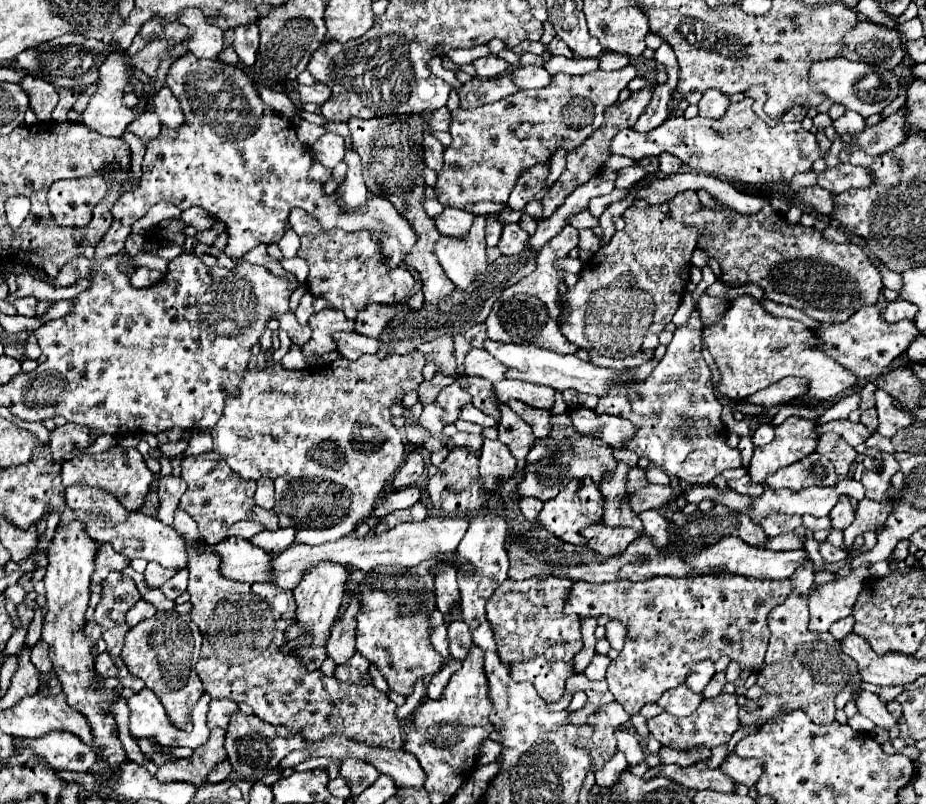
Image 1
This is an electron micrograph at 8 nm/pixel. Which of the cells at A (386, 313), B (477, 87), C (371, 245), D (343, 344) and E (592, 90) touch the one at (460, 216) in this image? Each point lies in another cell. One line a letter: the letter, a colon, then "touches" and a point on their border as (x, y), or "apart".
A: apart
B: apart
C: apart
D: apart
E: touches (454, 207)

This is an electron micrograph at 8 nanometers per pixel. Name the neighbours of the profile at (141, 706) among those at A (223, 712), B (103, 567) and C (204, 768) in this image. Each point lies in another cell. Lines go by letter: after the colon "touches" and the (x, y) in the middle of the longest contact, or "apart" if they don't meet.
A: touches (206, 714)
B: apart
C: touches (205, 741)

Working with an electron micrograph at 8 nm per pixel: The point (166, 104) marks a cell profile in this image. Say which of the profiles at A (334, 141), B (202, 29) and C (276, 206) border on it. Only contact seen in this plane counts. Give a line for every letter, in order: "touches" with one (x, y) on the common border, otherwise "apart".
A: apart
B: apart
C: touches (179, 106)

